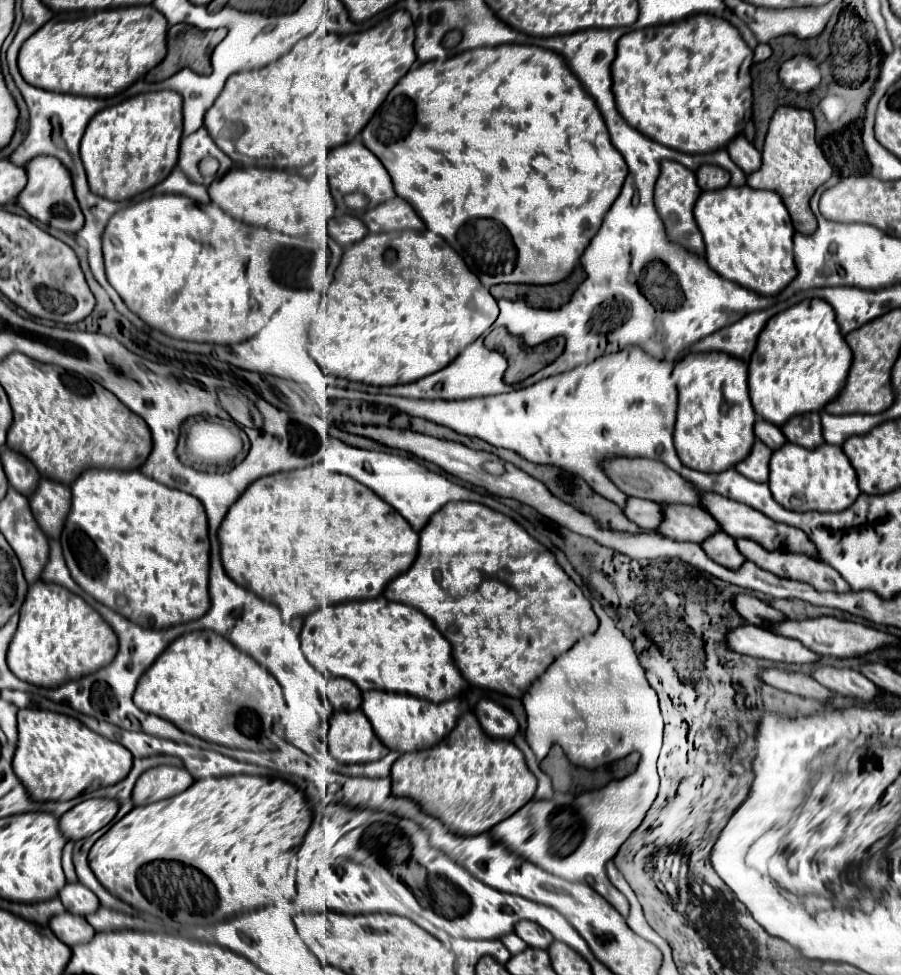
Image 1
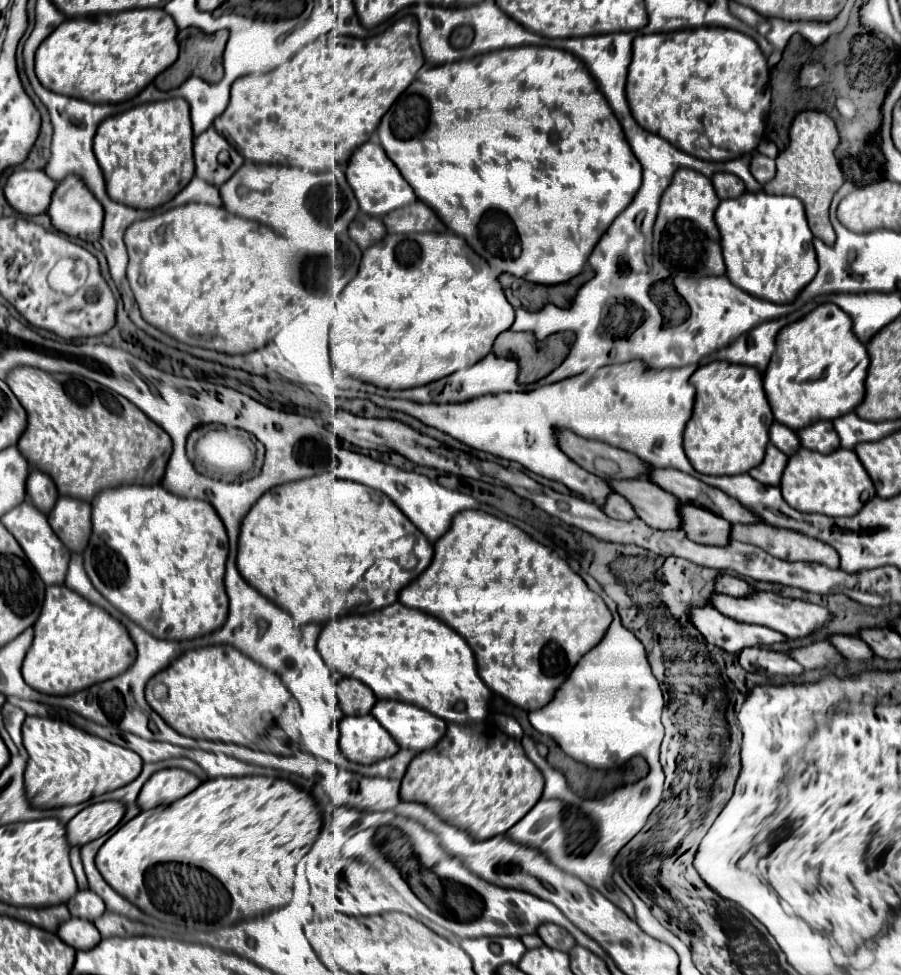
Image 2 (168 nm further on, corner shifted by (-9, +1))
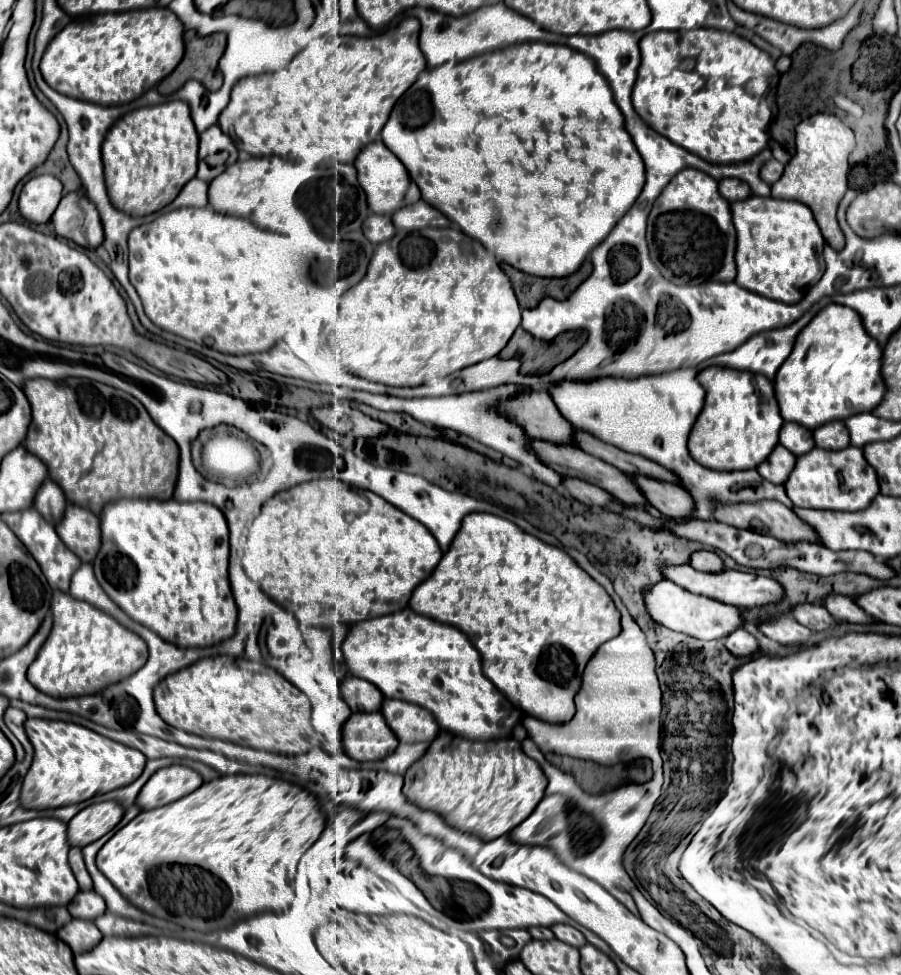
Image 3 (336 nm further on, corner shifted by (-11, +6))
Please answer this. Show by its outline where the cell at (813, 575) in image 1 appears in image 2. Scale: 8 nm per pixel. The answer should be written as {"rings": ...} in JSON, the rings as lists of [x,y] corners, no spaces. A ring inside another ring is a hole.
{"rings":[[[734,524],[732,538],[738,542],[758,546],[780,560],[818,562],[826,564],[832,570],[840,568],[840,556],[832,546],[802,536],[800,532],[790,532],[786,528],[774,528],[770,524],[752,524],[752,526]]]}

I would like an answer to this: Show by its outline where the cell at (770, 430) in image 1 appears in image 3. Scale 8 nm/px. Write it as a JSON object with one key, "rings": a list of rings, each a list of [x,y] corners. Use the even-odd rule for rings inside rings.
{"rings":[[[784,423],[782,425],[780,445],[784,445],[796,457],[800,457],[800,455],[804,455],[816,447],[812,431],[808,427],[802,427],[800,423]]]}

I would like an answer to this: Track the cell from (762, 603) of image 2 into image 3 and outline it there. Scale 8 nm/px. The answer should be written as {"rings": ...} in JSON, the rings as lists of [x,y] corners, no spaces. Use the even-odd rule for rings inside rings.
{"rings":[[[664,563],[660,567],[664,579],[674,581],[676,585],[698,593],[698,595],[708,595],[710,599],[718,599],[726,605],[734,605],[734,607],[762,607],[768,603],[774,603],[782,597],[784,591],[780,591],[780,583],[776,583],[772,577],[764,577],[764,575],[754,575],[754,573],[742,573],[742,571],[730,571],[724,569],[720,573],[704,573],[704,571],[696,571],[690,565],[668,565]]]}

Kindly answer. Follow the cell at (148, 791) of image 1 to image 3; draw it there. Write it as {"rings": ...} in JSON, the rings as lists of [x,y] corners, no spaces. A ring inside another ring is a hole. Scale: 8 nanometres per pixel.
{"rings":[[[172,765],[156,771],[148,783],[142,787],[136,805],[142,811],[156,809],[162,805],[168,805],[172,801],[178,801],[180,797],[196,791],[202,785],[202,777],[184,765]]]}

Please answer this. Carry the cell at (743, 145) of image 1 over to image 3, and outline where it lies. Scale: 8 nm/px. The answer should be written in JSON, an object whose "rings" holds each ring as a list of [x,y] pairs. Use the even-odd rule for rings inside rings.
{"rings":[[[770,159],[768,163],[764,163],[764,167],[760,169],[760,177],[762,181],[766,181],[768,185],[776,183],[780,177],[782,177],[782,171],[784,171],[784,165],[778,163],[776,159]]]}

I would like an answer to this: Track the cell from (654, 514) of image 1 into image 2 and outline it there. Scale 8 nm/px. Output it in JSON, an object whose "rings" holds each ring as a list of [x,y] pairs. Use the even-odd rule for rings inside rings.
{"rings":[[[610,494],[608,500],[606,500],[606,504],[602,506],[602,510],[604,510],[608,516],[616,518],[616,520],[626,520],[626,522],[628,522],[628,520],[638,518],[634,506],[632,506],[624,496],[618,496],[618,494]]]}

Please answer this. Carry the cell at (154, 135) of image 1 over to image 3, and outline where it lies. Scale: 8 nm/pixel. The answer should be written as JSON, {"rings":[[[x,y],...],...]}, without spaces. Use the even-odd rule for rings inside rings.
{"rings":[[[170,101],[124,115],[106,135],[102,163],[108,197],[118,211],[134,217],[160,211],[196,175],[198,133],[190,117],[190,107],[184,101]]]}

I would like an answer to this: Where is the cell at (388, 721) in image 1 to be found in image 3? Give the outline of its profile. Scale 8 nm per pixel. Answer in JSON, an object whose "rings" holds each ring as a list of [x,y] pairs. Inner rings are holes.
{"rings":[[[386,699],[380,713],[384,715],[388,727],[392,727],[392,731],[396,731],[396,737],[402,743],[434,741],[434,737],[440,731],[436,727],[436,721],[432,719],[432,715],[428,715],[428,711],[424,711],[424,707],[416,707],[414,703]]]}

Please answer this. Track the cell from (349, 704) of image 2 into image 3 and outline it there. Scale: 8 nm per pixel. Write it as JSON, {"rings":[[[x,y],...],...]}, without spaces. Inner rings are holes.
{"rings":[[[352,675],[342,681],[340,693],[354,713],[356,711],[364,711],[364,713],[380,711],[382,701],[384,701],[384,695],[380,695],[380,691],[372,687],[372,683],[364,679],[356,679]]]}

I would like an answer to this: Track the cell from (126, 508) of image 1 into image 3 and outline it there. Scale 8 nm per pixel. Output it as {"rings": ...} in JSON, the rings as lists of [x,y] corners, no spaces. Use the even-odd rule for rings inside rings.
{"rings":[[[120,499],[116,503],[108,503],[102,511],[102,547],[94,561],[94,573],[100,583],[100,587],[106,591],[106,595],[136,623],[156,631],[164,641],[174,643],[178,647],[212,647],[226,639],[230,639],[236,633],[236,621],[238,621],[238,609],[232,597],[230,579],[228,579],[228,525],[222,515],[222,511],[210,503],[180,503],[180,501],[156,501],[156,499]],[[130,563],[136,567],[136,575],[130,575]]]}

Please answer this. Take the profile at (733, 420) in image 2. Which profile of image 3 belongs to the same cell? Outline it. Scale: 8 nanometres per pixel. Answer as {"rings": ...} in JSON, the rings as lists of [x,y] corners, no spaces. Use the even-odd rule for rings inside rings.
{"rings":[[[708,367],[698,373],[698,381],[706,391],[706,403],[690,433],[690,455],[708,469],[756,469],[778,445],[778,433],[784,423],[772,381],[764,379],[764,375],[726,367]]]}

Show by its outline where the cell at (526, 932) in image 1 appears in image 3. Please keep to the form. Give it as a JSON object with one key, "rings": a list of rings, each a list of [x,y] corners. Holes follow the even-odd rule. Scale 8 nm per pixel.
{"rings":[[[552,925],[550,927],[556,935],[556,939],[572,945],[572,947],[582,947],[586,945],[586,937],[576,929],[576,927],[570,927],[570,925]]]}

